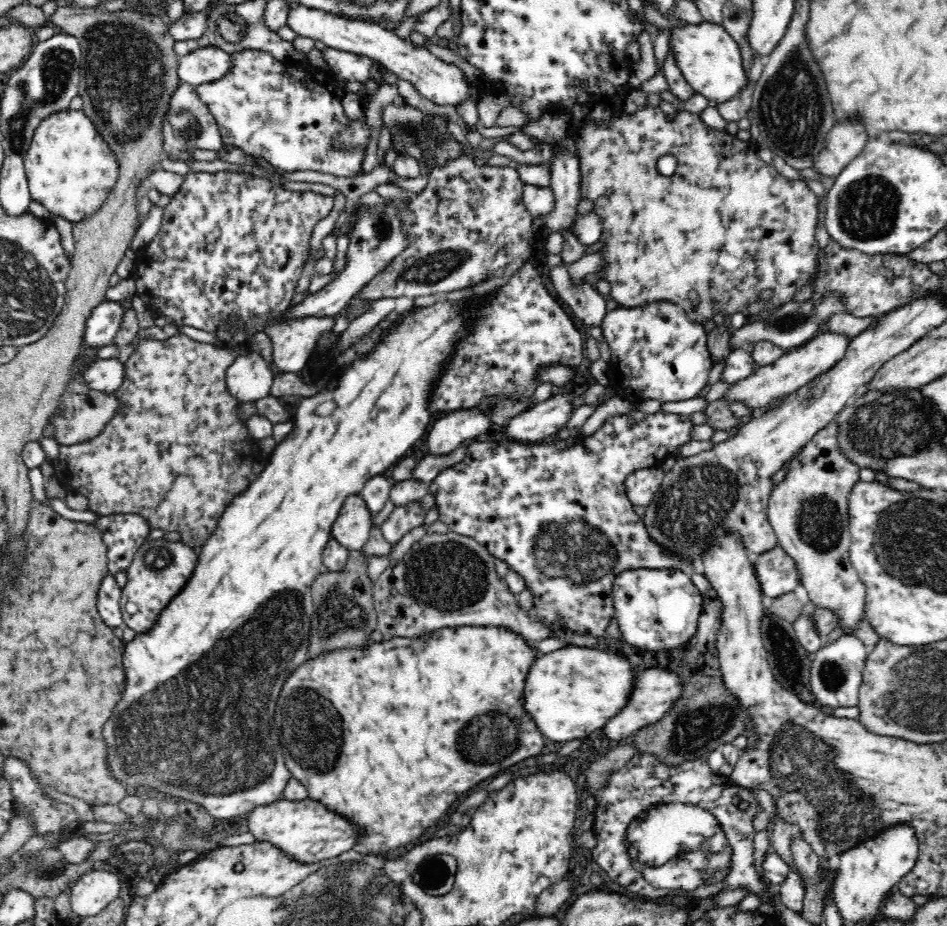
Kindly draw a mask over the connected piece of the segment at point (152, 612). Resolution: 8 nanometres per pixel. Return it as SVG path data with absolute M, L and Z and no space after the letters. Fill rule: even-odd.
M166 537L148 539L142 544L134 554L132 564L128 566L127 583L121 590L120 606L126 626L134 629L137 634L152 630L164 608L192 578L198 556L190 545L182 541L172 542Z

